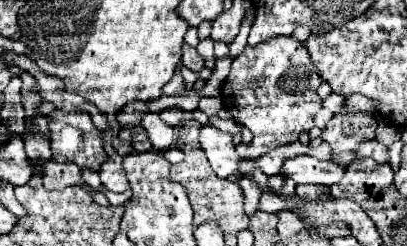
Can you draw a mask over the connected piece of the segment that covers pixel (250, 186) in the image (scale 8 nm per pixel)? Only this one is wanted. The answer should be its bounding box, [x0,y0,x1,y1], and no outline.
[238,177,262,215]

